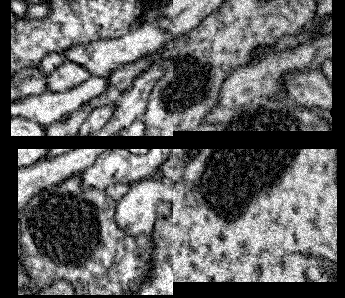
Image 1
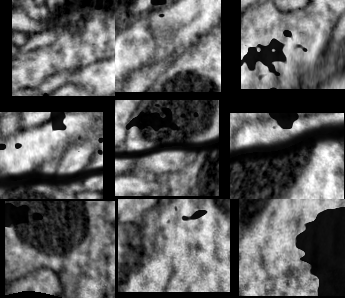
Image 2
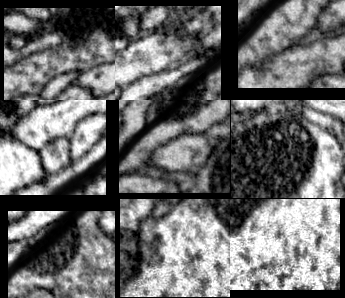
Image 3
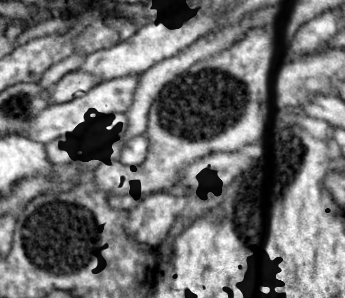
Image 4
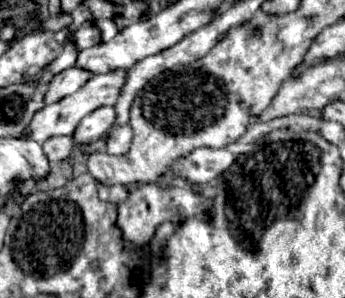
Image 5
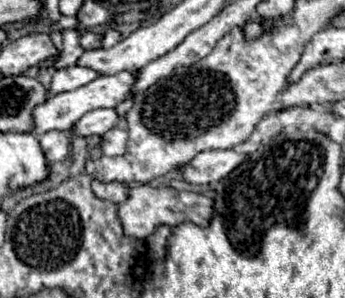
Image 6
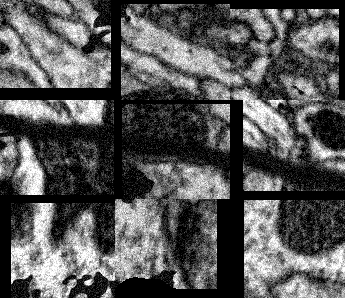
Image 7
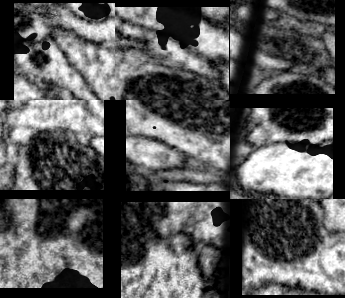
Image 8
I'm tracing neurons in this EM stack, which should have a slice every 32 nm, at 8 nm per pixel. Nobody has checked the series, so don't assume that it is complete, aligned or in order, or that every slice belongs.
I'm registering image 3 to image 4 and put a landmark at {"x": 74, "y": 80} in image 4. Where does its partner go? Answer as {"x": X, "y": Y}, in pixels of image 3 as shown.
{"x": 76, "y": 92}

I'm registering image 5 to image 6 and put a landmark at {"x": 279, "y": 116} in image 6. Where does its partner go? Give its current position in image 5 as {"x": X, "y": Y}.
{"x": 272, "y": 120}

